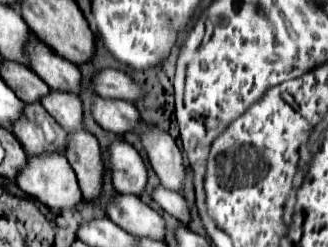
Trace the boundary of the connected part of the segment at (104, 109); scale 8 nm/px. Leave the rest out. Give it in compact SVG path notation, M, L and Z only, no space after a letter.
M93 95L91 105L95 121L115 135L125 135L129 131L135 131L139 127L141 115L133 103L127 101L115 101L115 99L101 99Z

